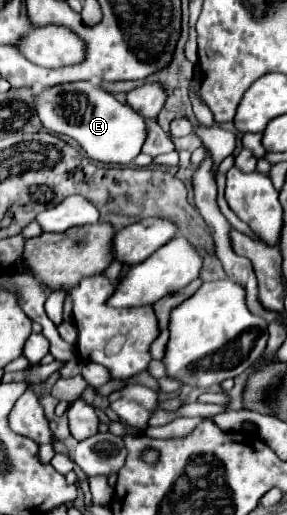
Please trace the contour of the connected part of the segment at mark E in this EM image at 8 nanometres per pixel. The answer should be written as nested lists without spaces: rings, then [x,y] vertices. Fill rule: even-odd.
[[[68,82],[48,88],[36,94],[34,108],[46,130],[74,138],[98,162],[130,164],[146,140],[146,118],[92,82]]]

